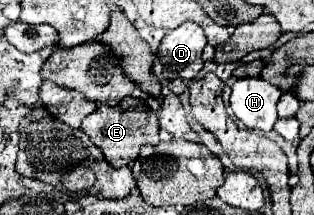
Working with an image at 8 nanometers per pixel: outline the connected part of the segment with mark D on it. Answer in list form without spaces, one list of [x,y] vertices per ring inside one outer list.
[[[184,22],[182,26],[170,30],[158,46],[158,60],[162,64],[164,78],[196,78],[204,64],[204,46],[206,36],[194,22]]]

